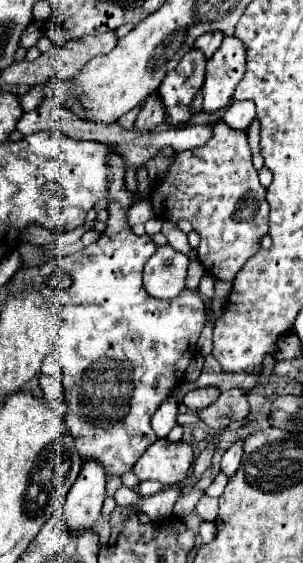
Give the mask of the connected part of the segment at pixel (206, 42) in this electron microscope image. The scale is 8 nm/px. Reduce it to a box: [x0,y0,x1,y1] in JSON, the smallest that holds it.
[194,33,224,59]

